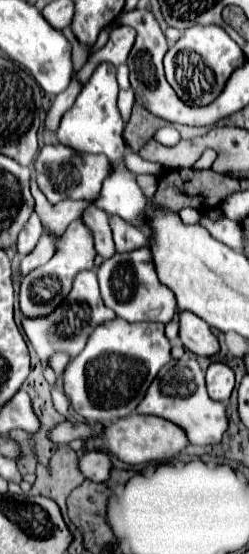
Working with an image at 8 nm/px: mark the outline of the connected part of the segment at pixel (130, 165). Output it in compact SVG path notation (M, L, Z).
M130 149L124 153L124 165L126 165L126 169L130 169L130 173L132 173L134 177L138 177L138 175L142 175L142 173L160 173L160 171L162 171L162 165L158 165L158 163L148 163L148 161L144 161L138 153L132 153Z

